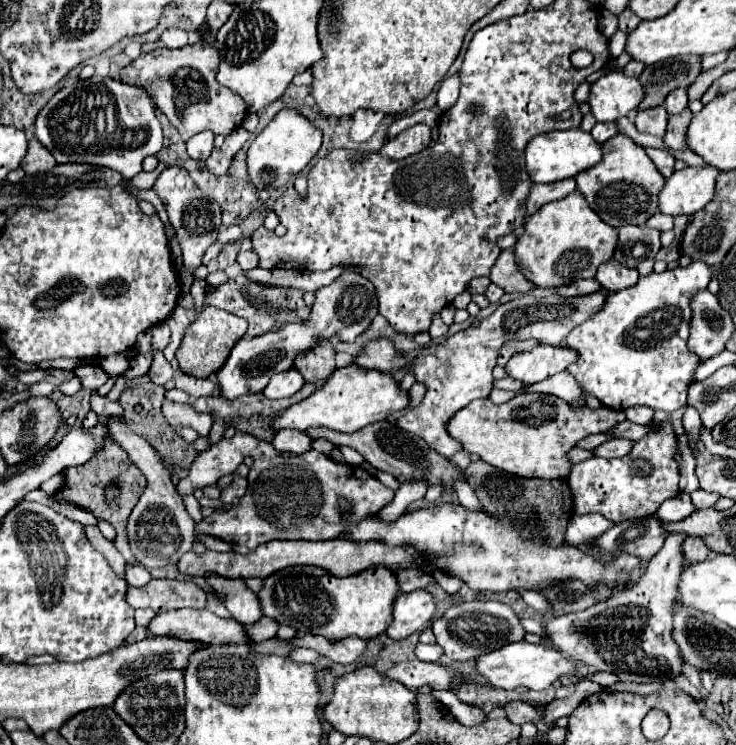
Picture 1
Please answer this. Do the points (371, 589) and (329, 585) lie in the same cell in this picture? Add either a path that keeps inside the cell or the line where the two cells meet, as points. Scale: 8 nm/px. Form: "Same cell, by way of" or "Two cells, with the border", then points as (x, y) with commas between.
Same cell, by way of (350, 587)

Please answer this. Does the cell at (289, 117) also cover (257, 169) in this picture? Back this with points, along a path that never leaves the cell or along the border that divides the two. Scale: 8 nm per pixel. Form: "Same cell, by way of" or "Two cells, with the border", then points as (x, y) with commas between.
Same cell, by way of (261, 159)

